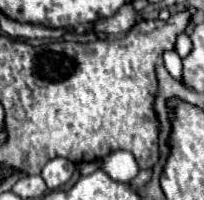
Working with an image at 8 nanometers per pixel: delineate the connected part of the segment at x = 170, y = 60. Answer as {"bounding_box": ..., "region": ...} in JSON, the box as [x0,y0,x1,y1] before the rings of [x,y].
{"bounding_box":[163,52,183,84],"region":[[[165,52],[163,60],[165,60],[165,68],[169,70],[169,74],[183,84],[183,74],[177,70],[177,66],[183,66],[183,64],[181,64],[181,58],[177,56],[177,52]]]}

